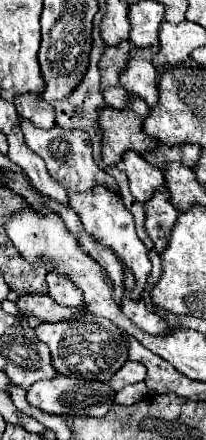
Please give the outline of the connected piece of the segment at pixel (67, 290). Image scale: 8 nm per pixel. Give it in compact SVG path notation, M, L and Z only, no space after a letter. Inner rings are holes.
M50 270L46 280L48 280L48 292L54 296L54 300L58 300L58 304L68 308L84 306L82 290L78 290L78 286L74 286L74 282L66 274L58 274L56 270Z

